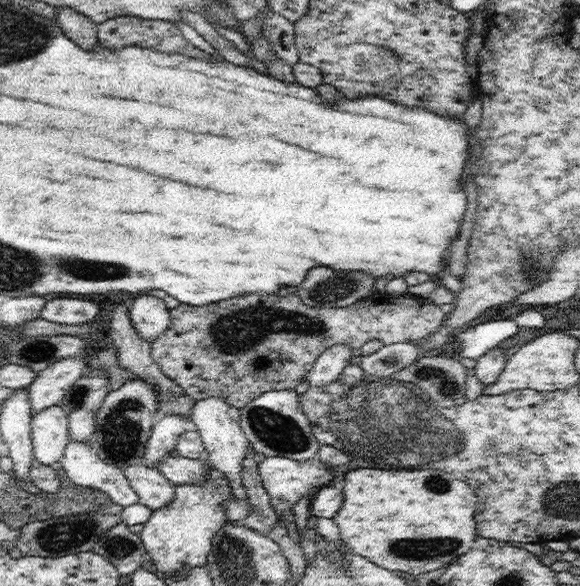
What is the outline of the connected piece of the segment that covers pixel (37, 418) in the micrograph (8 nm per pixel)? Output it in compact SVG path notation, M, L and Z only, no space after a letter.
M61 403L32 414L31 440L34 457L44 465L61 461L69 436L69 419Z

